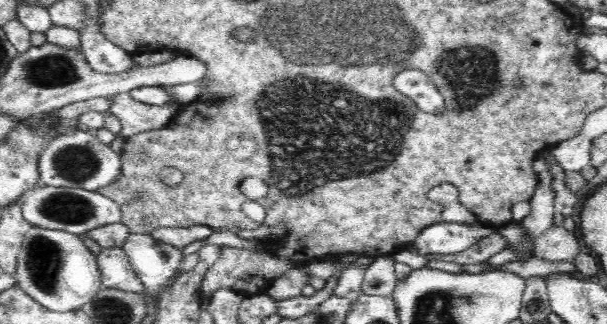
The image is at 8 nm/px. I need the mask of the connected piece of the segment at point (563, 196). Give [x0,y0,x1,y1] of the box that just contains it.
[543,150,578,226]

